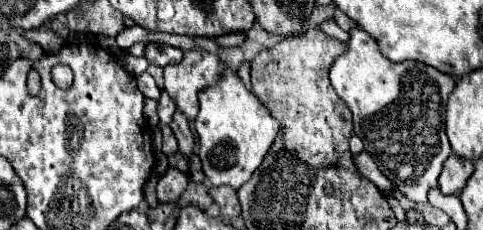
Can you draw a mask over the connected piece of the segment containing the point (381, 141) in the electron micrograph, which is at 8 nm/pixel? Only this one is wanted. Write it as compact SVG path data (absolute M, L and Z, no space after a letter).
M352 29L348 51L330 67L330 81L352 113L354 133L364 141L364 149L390 179L394 191L414 203L428 203L428 191L438 185L442 165L452 153L444 129L444 109L456 85L454 75L418 61L392 63L382 57L374 37Z

